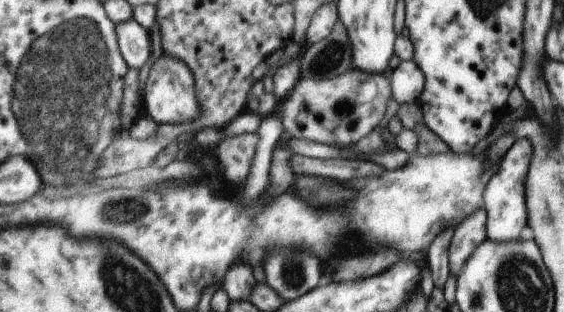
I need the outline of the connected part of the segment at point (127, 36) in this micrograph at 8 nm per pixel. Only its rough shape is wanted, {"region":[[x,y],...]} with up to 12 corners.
{"region":[[135,17],[116,24],[125,61],[140,71],[152,56]]}

